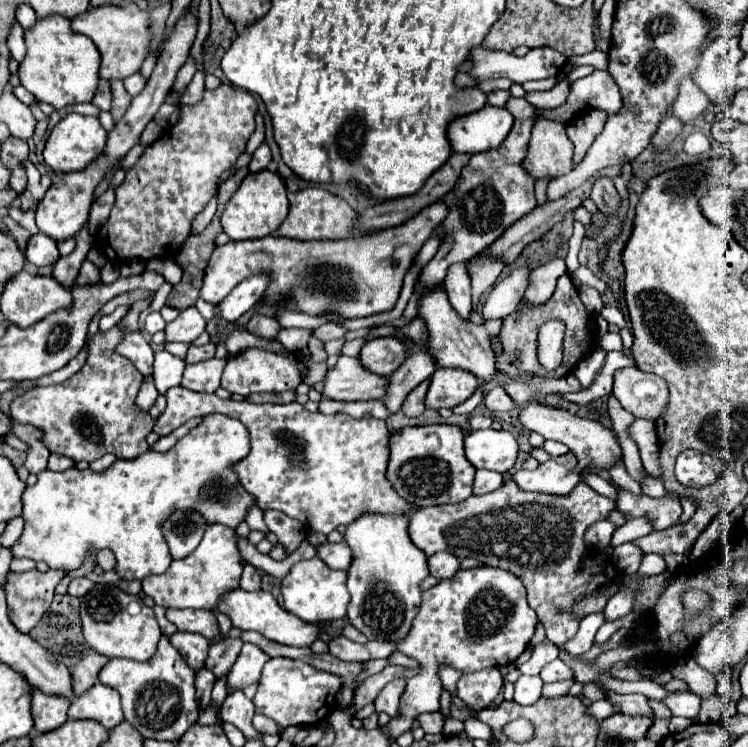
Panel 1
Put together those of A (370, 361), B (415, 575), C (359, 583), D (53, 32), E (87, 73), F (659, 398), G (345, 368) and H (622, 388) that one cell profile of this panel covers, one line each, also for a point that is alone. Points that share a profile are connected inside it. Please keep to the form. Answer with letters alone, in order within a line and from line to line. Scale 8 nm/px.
A
B C
D E
F H
G

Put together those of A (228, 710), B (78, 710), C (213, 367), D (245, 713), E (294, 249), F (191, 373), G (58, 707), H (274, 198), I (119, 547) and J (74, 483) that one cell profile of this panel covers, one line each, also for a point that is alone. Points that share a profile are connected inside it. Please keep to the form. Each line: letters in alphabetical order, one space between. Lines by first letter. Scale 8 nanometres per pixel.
A D
B
C F
E
G
H
I J

